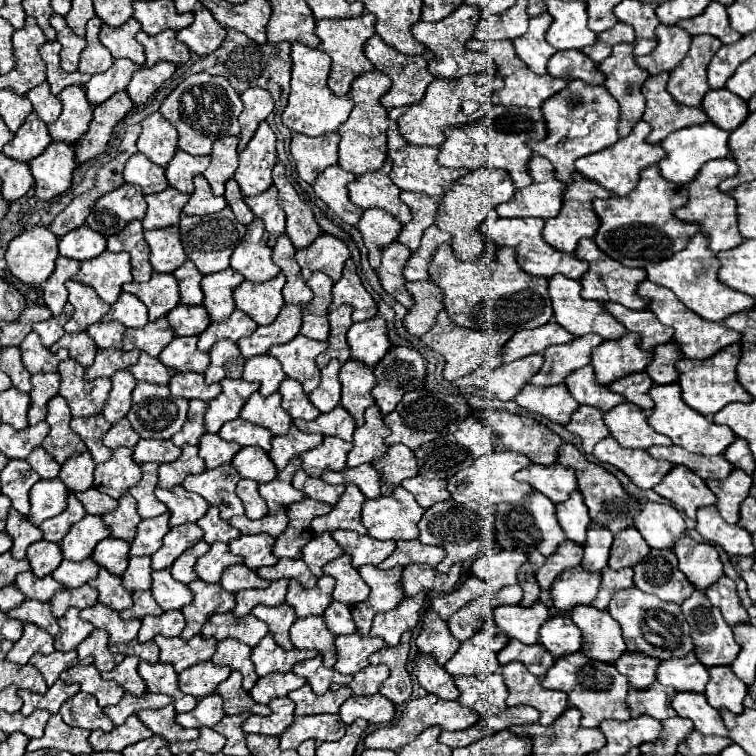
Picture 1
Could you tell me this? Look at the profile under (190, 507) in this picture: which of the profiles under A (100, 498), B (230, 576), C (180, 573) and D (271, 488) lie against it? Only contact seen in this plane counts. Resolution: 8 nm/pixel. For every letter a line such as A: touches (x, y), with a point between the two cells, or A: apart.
A: apart
B: apart
C: apart
D: apart

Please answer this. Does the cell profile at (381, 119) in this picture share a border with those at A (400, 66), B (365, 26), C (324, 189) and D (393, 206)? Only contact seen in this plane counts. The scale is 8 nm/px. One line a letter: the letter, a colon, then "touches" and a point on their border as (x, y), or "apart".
A: touches (387, 90)
B: touches (356, 77)
C: touches (346, 170)
D: touches (374, 169)

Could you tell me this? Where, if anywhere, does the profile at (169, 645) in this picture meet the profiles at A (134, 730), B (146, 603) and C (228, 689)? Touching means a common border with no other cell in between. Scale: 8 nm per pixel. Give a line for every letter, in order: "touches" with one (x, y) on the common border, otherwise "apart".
A: apart
B: apart
C: apart

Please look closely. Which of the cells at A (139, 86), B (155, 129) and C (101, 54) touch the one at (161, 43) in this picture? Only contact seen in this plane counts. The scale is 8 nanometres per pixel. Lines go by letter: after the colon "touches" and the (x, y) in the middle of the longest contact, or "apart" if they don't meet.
A: touches (161, 60)
B: apart
C: apart

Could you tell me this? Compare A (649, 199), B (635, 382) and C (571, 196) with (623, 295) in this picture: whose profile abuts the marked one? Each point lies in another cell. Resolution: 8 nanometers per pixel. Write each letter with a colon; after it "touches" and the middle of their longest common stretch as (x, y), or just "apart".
A: touches (612, 257)
B: apart
C: touches (578, 242)

